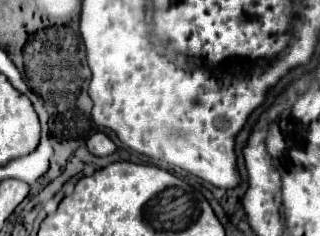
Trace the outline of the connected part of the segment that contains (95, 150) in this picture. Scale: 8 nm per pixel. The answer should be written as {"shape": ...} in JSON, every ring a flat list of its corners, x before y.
{"shape":[[94,132,88,140,86,140,86,148,94,154,94,156,108,156,116,150,114,142,104,134,104,132]]}

